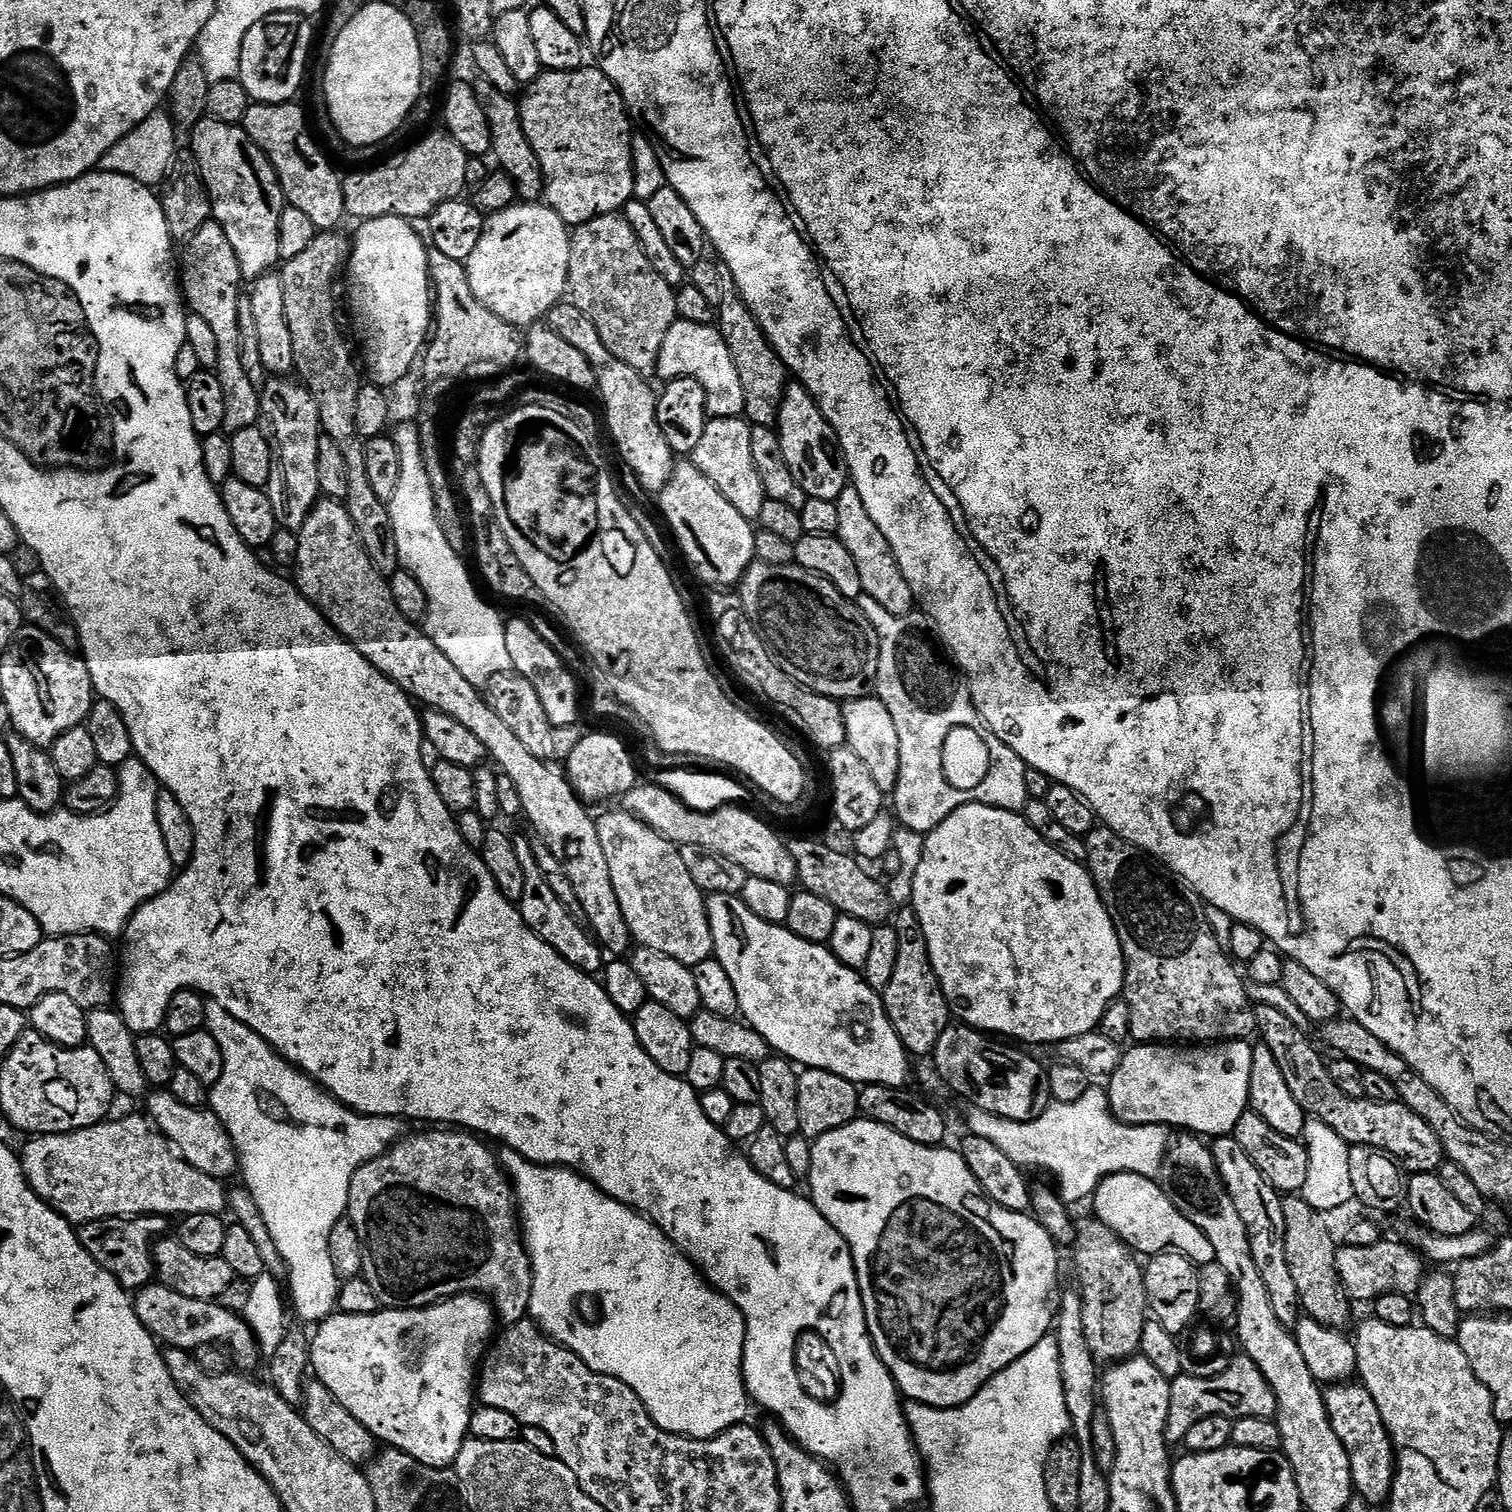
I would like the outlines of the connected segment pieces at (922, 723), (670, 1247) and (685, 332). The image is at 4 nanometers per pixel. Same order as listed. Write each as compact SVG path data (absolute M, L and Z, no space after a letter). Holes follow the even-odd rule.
M861 595L858 603L862 614L870 618L880 639L880 661L874 692L886 710L890 710L894 726L898 726L900 777L894 793L897 821L903 827L927 834L934 831L954 810L967 804L988 804L1007 812L1023 813L1029 801L1026 790L1028 765L997 736L986 738L987 727L984 722L972 720L972 716L980 715L963 672L945 655L941 645L928 637L926 629L916 628L915 615L890 614L890 610L885 610L879 602L874 602L874 598L866 595ZM956 732L965 732L970 738L978 736L986 748L988 762L982 776L982 792L976 790L974 794L960 794L950 792L946 786L944 756L953 747L952 739Z
M511 1150L499 1153L498 1159L504 1165L508 1174L512 1191L516 1197L518 1219L522 1229L524 1247L528 1249L528 1256L532 1259L532 1297L528 1307L528 1316L536 1321L551 1340L561 1344L563 1348L569 1348L586 1366L590 1366L596 1372L618 1378L642 1398L646 1410L652 1415L652 1420L662 1430L673 1432L679 1436L689 1436L691 1440L709 1440L712 1436L720 1436L727 1428L735 1424L743 1424L749 1419L748 1404L750 1397L747 1388L744 1387L744 1343L748 1341L748 1327L744 1324L743 1316L737 1313L736 1307L721 1297L711 1284L704 1279L700 1269L688 1259L684 1253L679 1252L672 1239L656 1224L652 1223L647 1216L636 1211L635 1208L626 1206L614 1198L610 1198L596 1184L593 1184L587 1176L571 1168L558 1168L547 1164L535 1164L522 1154ZM580 1292L596 1292L597 1297L602 1298L603 1321L596 1326L586 1326L576 1316L576 1308L573 1308L573 1299L580 1296Z
M677 319L670 326L666 334L666 342L662 344L662 354L658 358L656 376L661 381L677 380L685 376L694 378L706 390L706 402L708 403L708 415L712 418L734 418L744 416L744 395L742 394L742 382L738 382L738 370L734 366L734 358L730 358L730 350L722 338L719 327L712 324L699 324L698 322L686 322Z

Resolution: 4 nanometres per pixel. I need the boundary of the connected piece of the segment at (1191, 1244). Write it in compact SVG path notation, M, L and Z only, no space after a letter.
M1116 1172L1097 1186L1090 1204L1096 1207L1095 1219L1110 1226L1110 1230L1114 1230L1114 1234L1118 1234L1118 1238L1124 1241L1133 1253L1155 1254L1172 1249L1183 1256L1189 1256L1198 1266L1216 1263L1210 1238L1206 1238L1206 1234L1202 1234L1202 1230L1198 1230L1198 1226L1194 1226L1190 1218L1179 1212L1164 1189L1151 1176Z

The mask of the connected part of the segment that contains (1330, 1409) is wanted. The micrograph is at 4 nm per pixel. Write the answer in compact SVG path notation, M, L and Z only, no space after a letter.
M1359 1382L1329 1384L1323 1393L1330 1426L1334 1426L1334 1434L1338 1434L1338 1442L1342 1442L1350 1458L1355 1495L1373 1506L1387 1505L1396 1477L1396 1448L1382 1422L1382 1414L1378 1414L1378 1402L1374 1402L1370 1390L1366 1390L1366 1386Z

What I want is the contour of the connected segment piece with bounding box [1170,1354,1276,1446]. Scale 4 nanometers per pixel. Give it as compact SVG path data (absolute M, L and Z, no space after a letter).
M1233 1355L1229 1366L1214 1377L1194 1377L1182 1374L1171 1381L1172 1415L1170 1417L1170 1440L1173 1445L1183 1445L1186 1434L1201 1418L1214 1414L1238 1418L1273 1419L1276 1415L1276 1395L1262 1370L1248 1356Z

